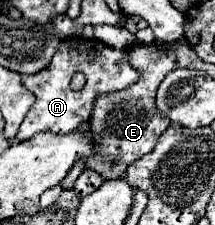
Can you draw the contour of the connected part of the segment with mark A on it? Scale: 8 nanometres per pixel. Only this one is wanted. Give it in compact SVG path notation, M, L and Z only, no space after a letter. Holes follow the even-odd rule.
M65 38L65 40L61 40L61 44L55 50L47 68L43 68L39 74L23 74L21 76L23 86L31 94L35 94L37 102L25 116L25 120L17 132L17 140L29 140L39 132L55 132L55 134L73 132L79 128L81 122L89 122L97 96L127 90L137 80L139 80L139 72L135 68L131 68L127 50L109 48L99 40ZM75 72L83 72L87 78L87 84L81 92L73 92L69 88L71 76Z

